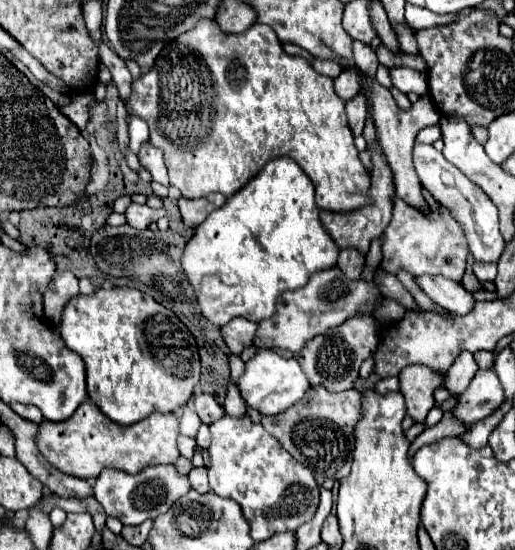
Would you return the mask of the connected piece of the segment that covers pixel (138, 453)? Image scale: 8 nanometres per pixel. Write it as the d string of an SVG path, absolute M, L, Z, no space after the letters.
M84 401L66 421L42 421L36 433L36 447L46 461L58 471L82 479L96 479L102 469L118 469L130 475L140 473L148 465L176 463L180 457L176 437L180 435L176 415L152 413L134 425L118 425L110 421L92 401Z

